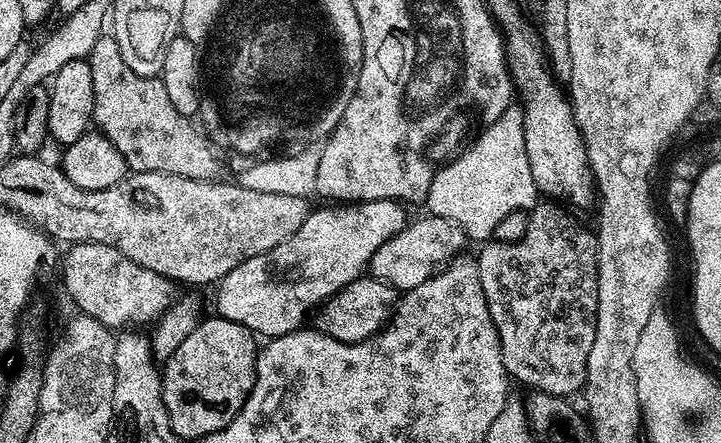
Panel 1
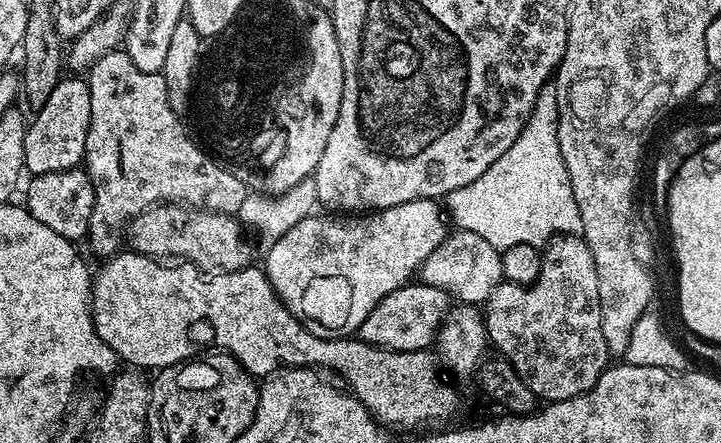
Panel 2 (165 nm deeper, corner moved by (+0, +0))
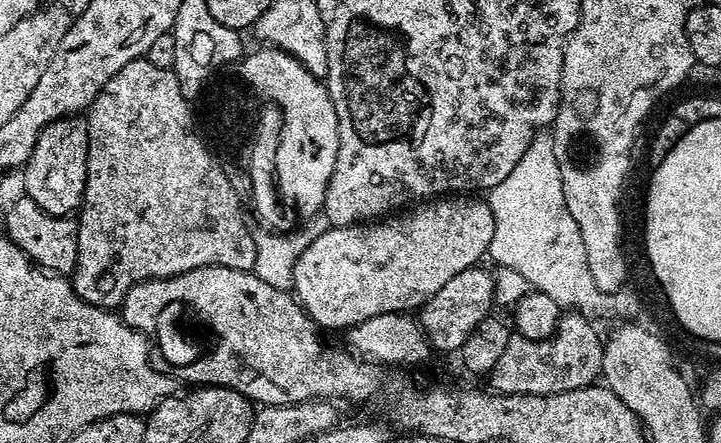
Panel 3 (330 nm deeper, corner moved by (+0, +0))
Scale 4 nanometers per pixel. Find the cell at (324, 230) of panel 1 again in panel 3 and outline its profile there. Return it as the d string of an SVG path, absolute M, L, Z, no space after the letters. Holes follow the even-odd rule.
M436 198L375 222L345 228L329 226L326 234L314 238L314 242L302 250L292 271L291 291L308 317L324 330L355 328L370 318L391 312L408 314L438 294L454 274L477 267L483 261L480 259L488 256L490 238L494 238L494 214L484 198Z

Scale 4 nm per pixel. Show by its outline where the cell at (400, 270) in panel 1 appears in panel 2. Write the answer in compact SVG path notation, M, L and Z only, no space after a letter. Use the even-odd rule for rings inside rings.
M457 229L444 237L437 250L423 263L418 276L421 283L437 286L455 301L478 306L485 303L490 293L503 281L501 260L501 251L491 246L486 238L479 237L473 231Z

